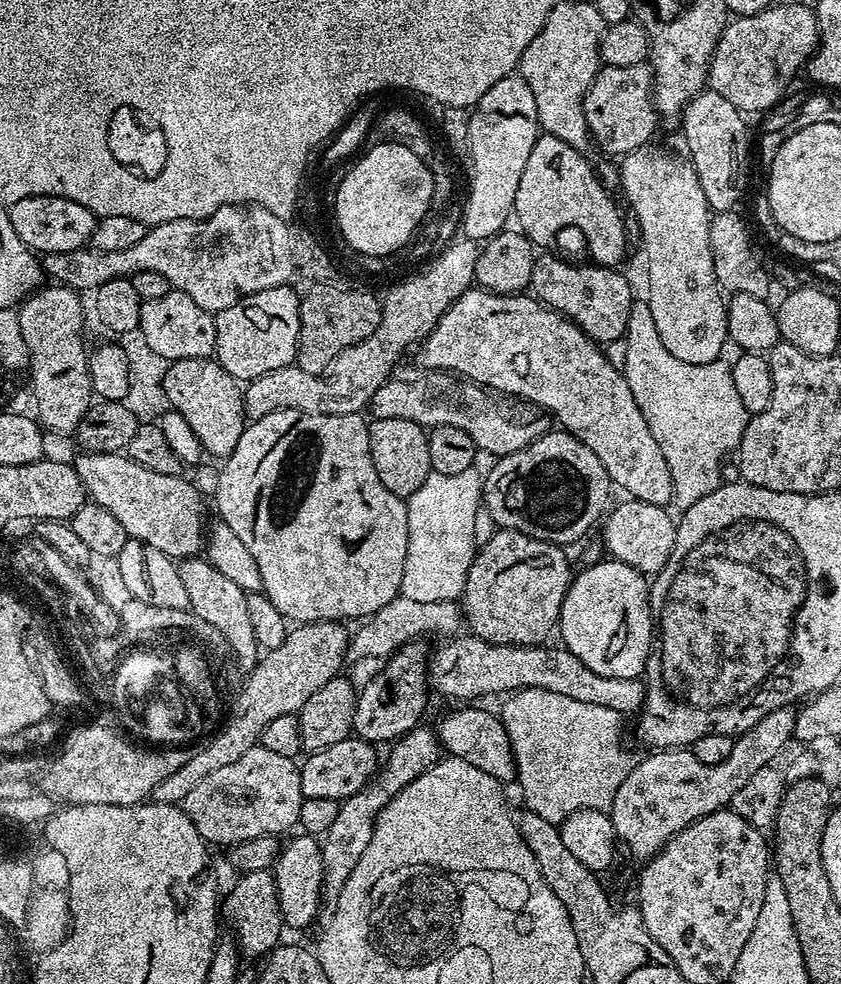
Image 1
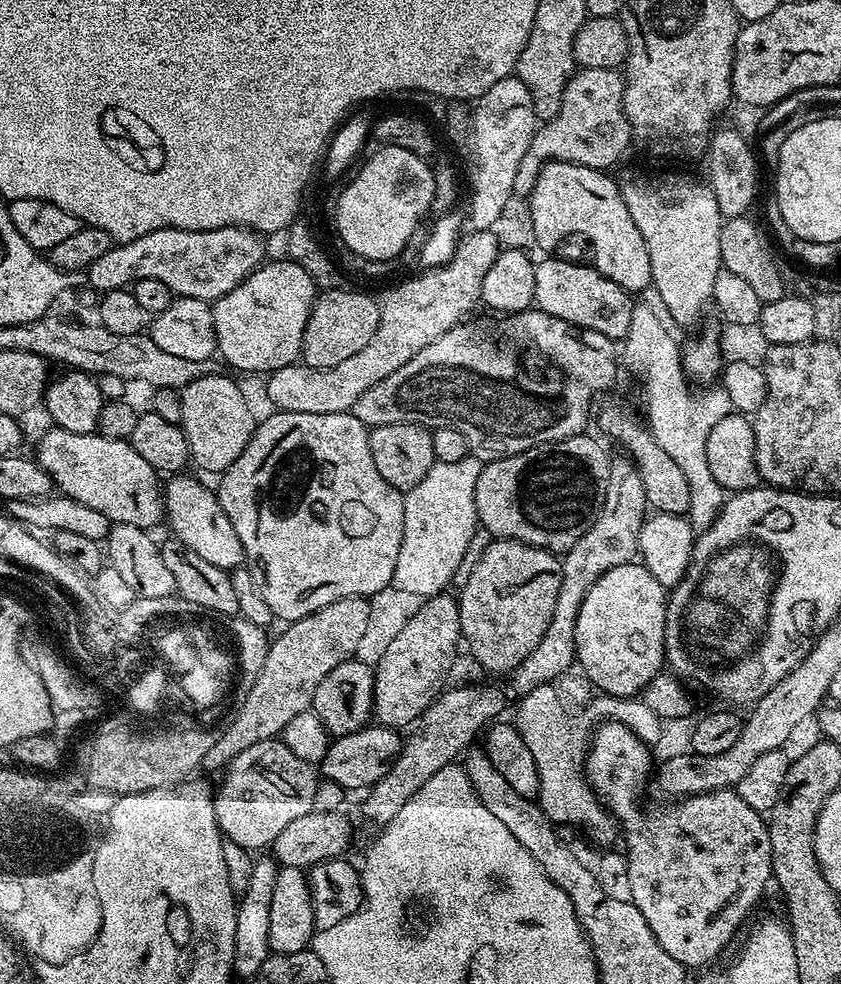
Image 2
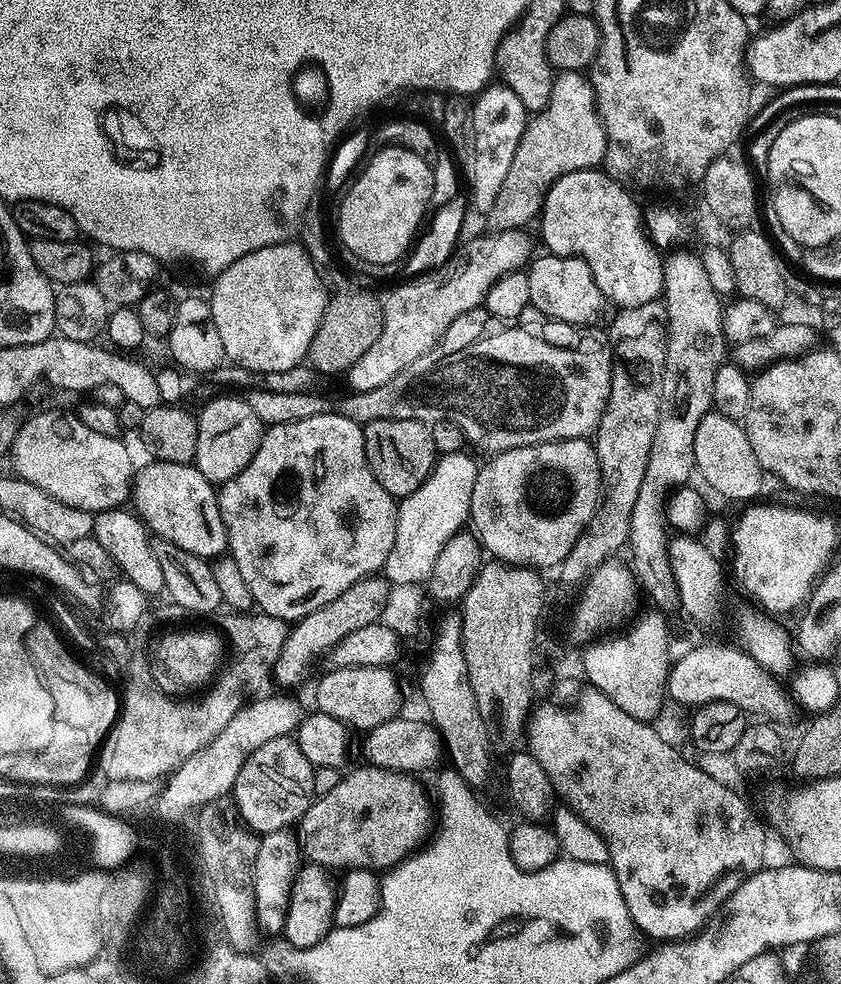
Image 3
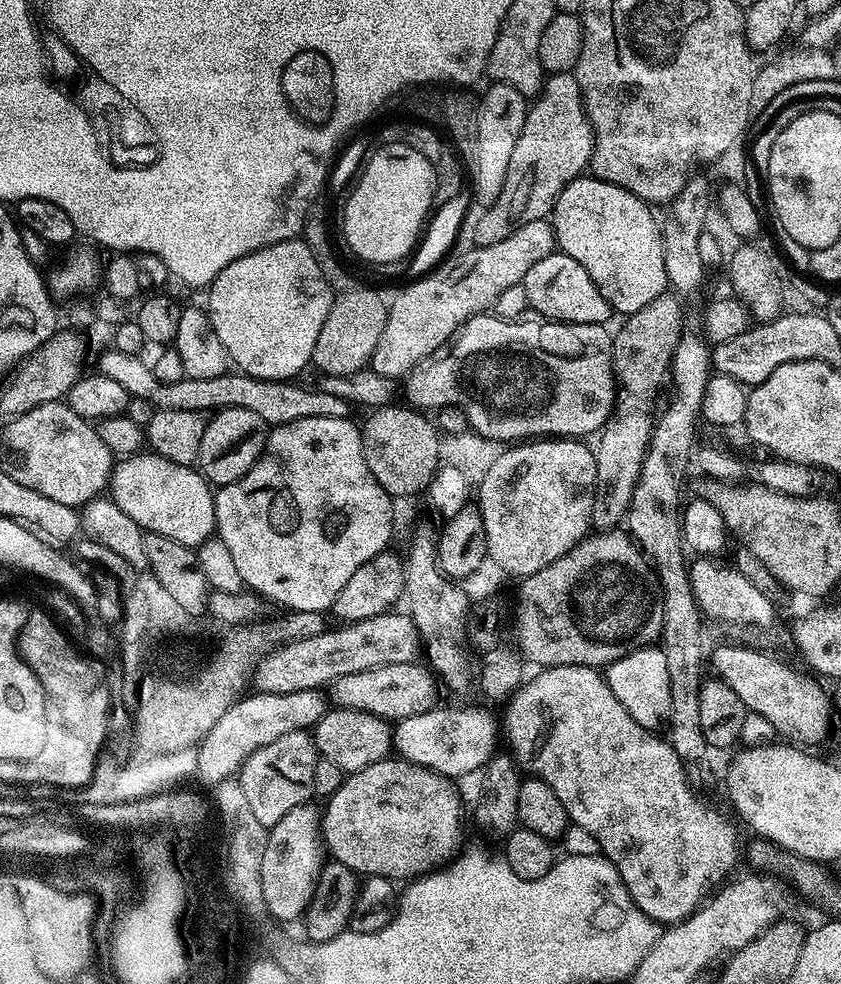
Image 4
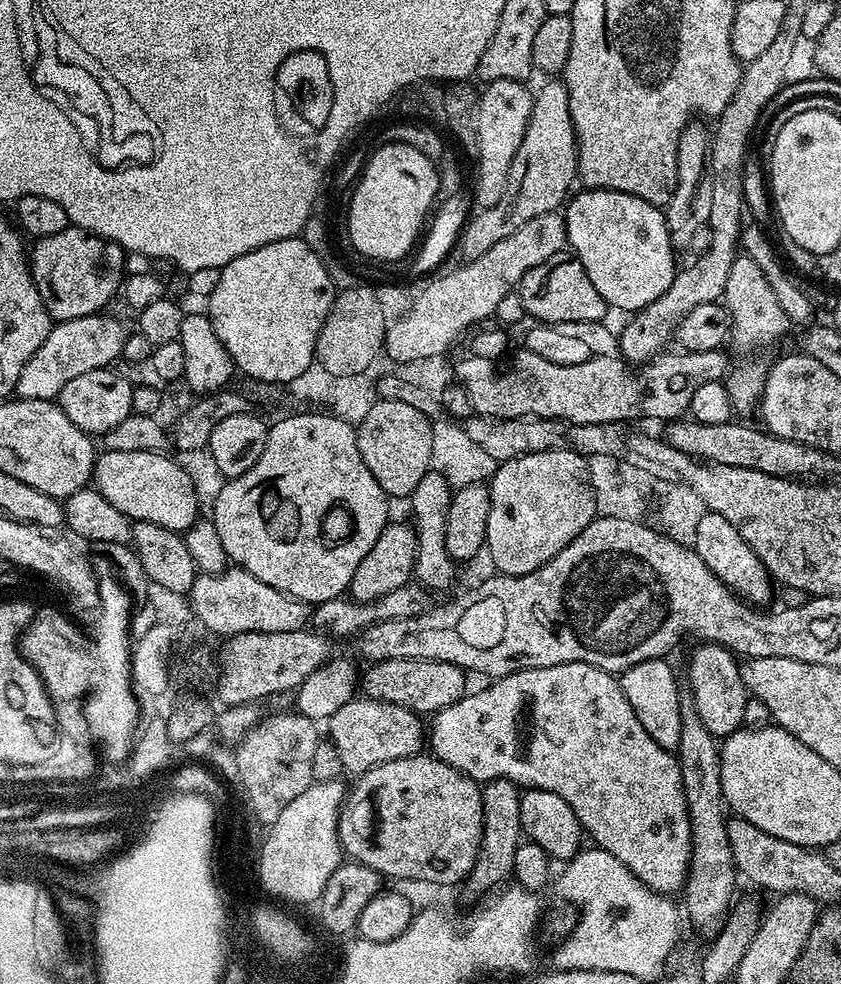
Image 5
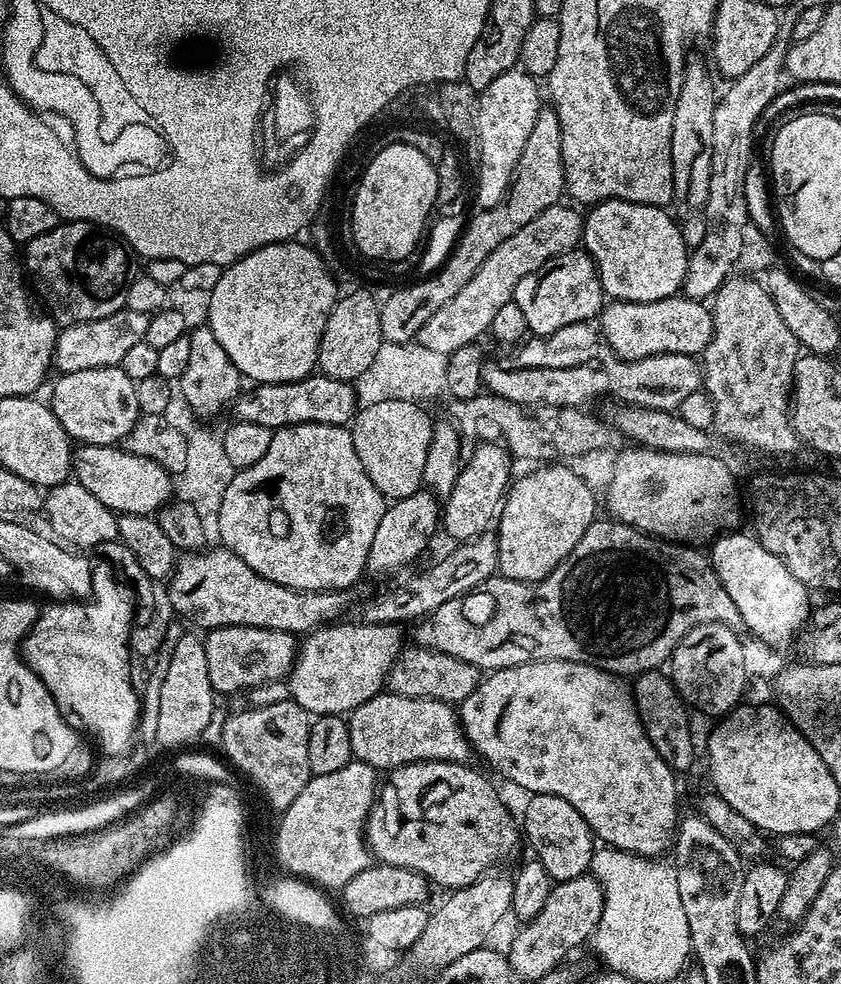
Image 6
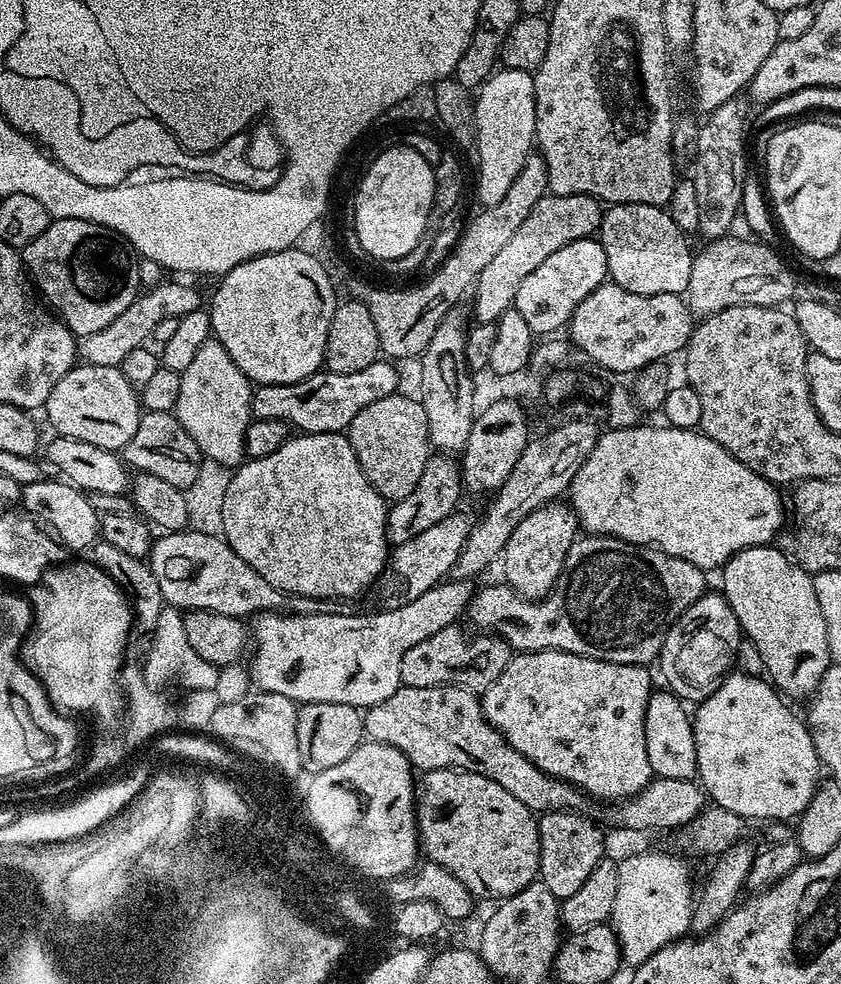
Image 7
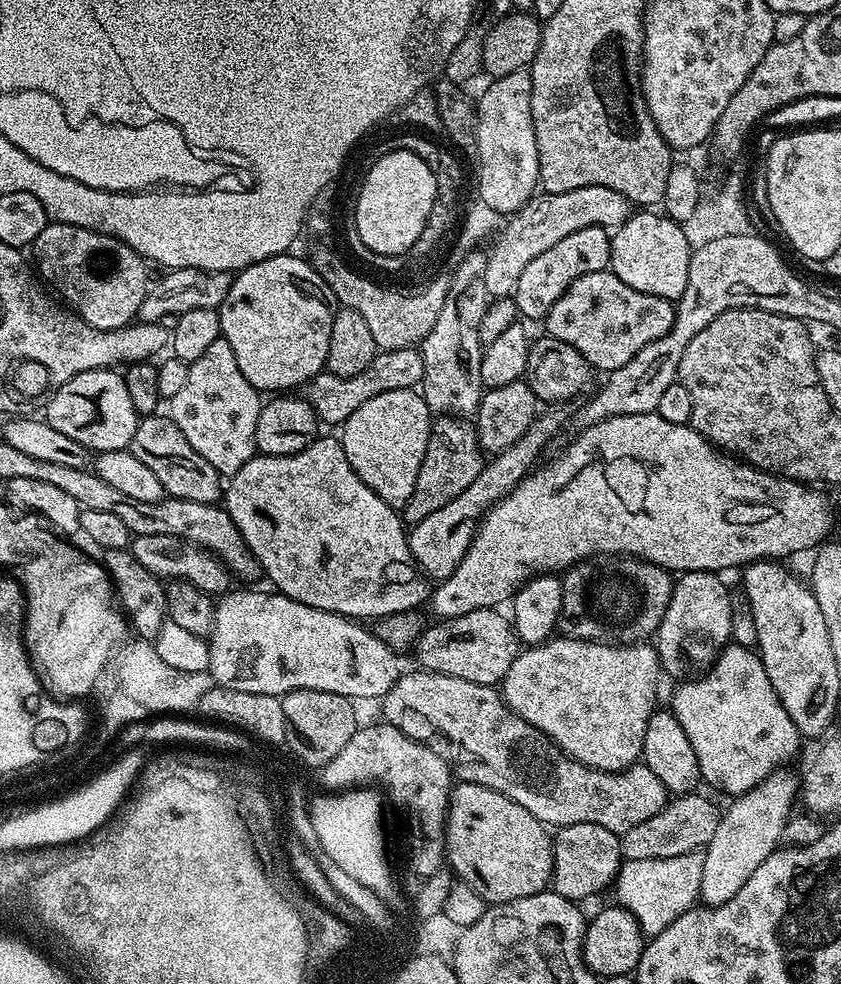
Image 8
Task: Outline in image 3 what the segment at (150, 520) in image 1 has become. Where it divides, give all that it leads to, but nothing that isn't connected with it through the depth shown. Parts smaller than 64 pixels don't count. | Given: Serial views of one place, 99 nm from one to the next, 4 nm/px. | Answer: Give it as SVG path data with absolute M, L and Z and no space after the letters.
M40 412L19 425L10 451L11 471L21 480L38 486L38 490L46 490L46 494L58 498L58 502L66 502L66 506L78 506L78 510L86 510L93 514L105 512L111 508L127 505L132 494L134 481L132 456L122 441L123 439L98 434L87 426L82 426L79 415Z

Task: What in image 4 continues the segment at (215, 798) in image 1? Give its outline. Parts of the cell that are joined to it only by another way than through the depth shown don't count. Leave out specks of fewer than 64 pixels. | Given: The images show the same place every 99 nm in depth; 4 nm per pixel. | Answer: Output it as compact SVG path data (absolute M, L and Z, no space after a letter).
M307 731L282 734L278 742L270 742L270 746L262 746L248 756L240 768L238 781L260 823L268 829L272 828L282 818L286 818L286 814L313 799L317 759L315 739Z

